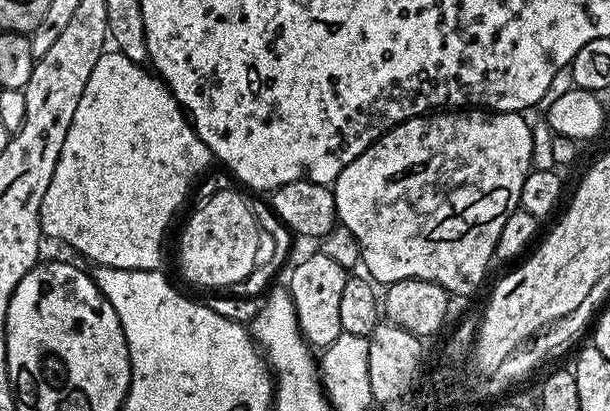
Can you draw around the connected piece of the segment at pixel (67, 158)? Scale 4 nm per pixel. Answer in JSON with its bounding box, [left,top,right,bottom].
[41,52,211,270]

